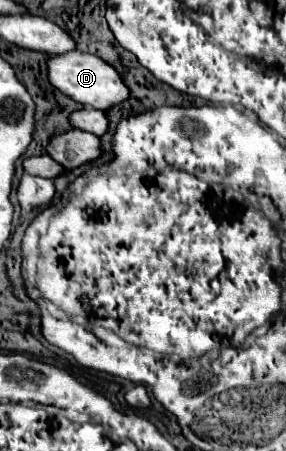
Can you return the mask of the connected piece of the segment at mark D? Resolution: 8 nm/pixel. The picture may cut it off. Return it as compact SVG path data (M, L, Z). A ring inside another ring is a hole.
M76 49L60 53L60 55L48 55L46 67L48 67L48 81L58 91L62 91L64 95L72 97L74 101L78 101L82 105L106 111L108 107L112 107L112 105L116 105L116 103L120 103L128 97L128 89L122 83L116 69L96 55L82 53L82 51L76 51Z

